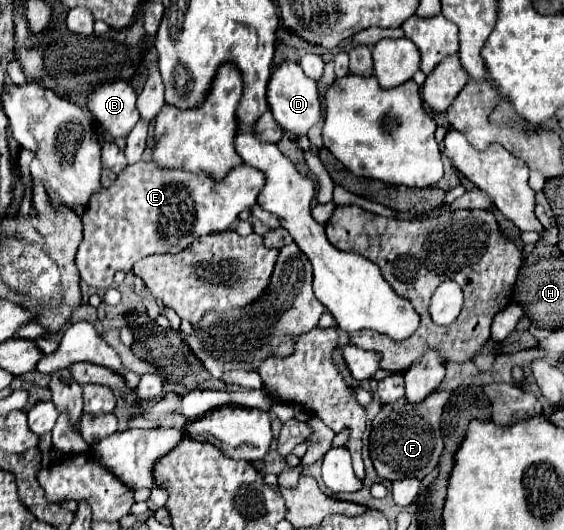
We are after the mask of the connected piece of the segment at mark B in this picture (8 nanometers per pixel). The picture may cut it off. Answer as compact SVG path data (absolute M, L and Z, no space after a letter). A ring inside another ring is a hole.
M123 79L97 87L89 95L87 107L93 113L95 121L103 125L113 135L113 139L129 135L129 131L139 121L137 93Z

